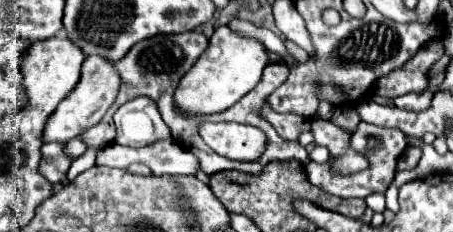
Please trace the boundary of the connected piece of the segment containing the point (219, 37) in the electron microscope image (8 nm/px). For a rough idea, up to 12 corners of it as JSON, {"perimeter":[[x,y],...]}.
{"perimeter":[[215,28],[181,78],[183,116],[231,108],[269,64],[265,46]]}

